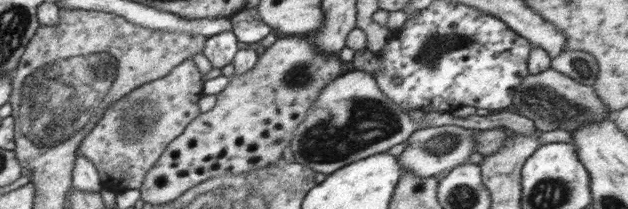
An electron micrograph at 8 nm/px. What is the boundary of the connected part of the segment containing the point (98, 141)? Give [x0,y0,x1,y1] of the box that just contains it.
[78,59,201,193]

